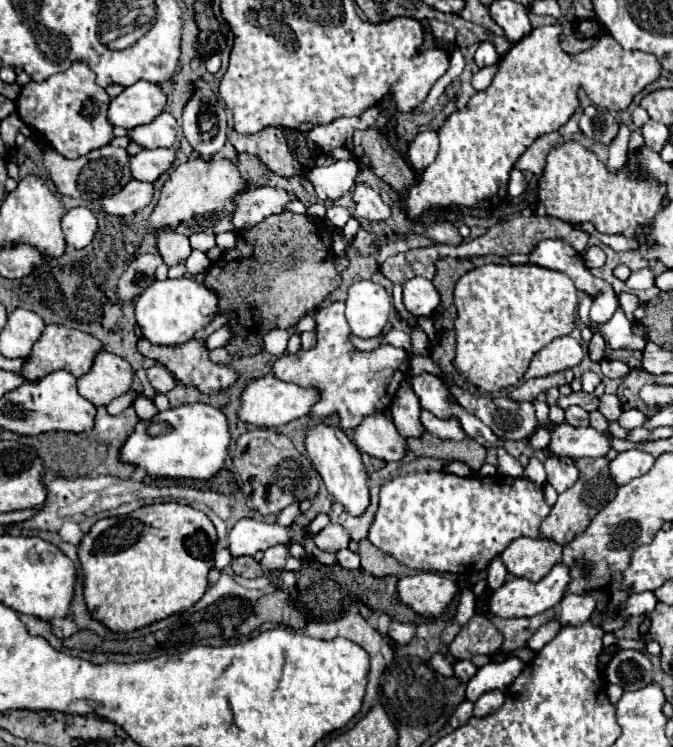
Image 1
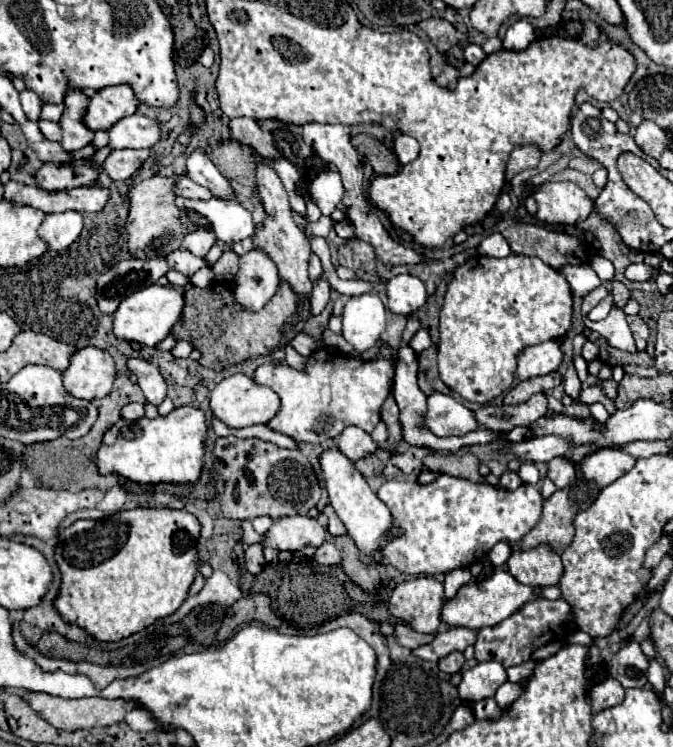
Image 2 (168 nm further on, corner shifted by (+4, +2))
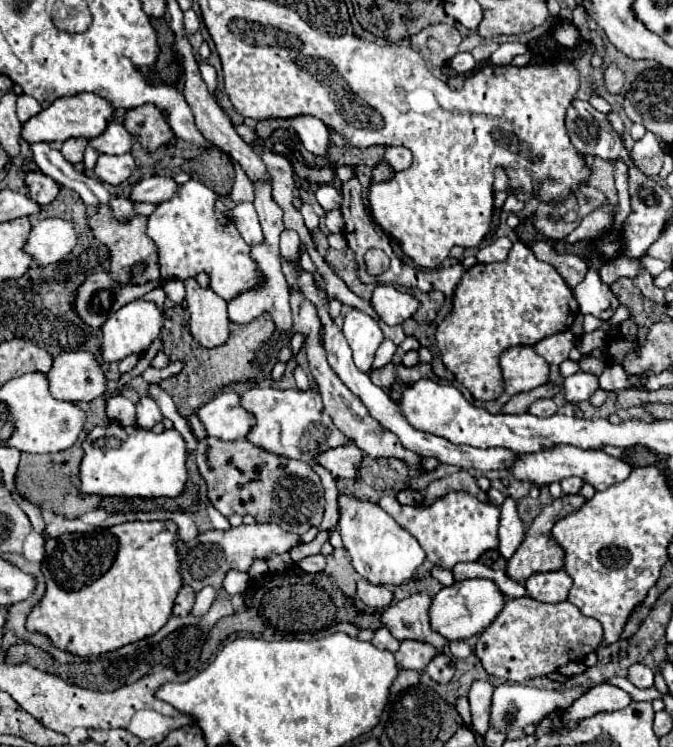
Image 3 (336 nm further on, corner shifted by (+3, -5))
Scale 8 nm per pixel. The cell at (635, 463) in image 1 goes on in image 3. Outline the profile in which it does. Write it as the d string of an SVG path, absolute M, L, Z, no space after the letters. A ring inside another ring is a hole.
M561 445L561 447L551 447L551 449L545 449L539 453L525 455L511 467L511 473L519 481L529 481L529 483L537 483L537 485L551 485L551 483L567 479L567 477L579 477L585 483L593 485L595 491L605 491L607 487L627 479L631 469L633 467L627 461L615 459L615 457L607 455L605 451L583 451L577 447Z

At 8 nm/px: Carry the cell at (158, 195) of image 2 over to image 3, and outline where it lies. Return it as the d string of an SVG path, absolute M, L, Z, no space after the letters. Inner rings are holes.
M101 205L97 213L89 221L93 235L103 241L109 251L111 251L111 275L117 279L117 283L147 283L147 281L157 281L159 279L159 251L153 239L147 237L147 217L145 215L135 215L131 219L119 219L113 215L113 209L107 205Z

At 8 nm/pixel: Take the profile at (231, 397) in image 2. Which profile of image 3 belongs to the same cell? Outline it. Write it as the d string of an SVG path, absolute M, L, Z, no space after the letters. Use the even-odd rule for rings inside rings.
M235 391L215 395L209 403L199 407L197 415L203 421L207 435L223 441L245 439L255 425L255 415L241 405L241 397Z

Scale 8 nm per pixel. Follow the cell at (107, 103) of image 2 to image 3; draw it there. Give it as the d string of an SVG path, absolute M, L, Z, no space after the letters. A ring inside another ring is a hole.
M81 93L75 97L61 97L51 107L43 109L39 115L31 117L27 123L23 123L23 139L27 143L51 143L51 141L67 141L71 137L85 137L95 139L105 131L105 127L115 119L115 107L111 101L97 93Z

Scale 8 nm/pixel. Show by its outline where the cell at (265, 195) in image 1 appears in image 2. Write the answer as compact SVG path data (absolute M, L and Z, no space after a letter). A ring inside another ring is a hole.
M182 174L182 176L178 178L178 182L174 184L174 194L176 194L176 196L182 196L182 198L192 198L192 200L210 200L210 198L214 198L214 196L208 192L208 188L192 182L192 180L190 180L188 176L184 176L184 174Z

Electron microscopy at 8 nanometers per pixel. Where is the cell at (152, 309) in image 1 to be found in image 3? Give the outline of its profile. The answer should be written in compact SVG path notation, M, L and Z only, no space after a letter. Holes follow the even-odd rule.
M135 299L127 303L125 307L121 307L119 311L115 311L101 327L103 329L103 351L101 351L103 361L121 361L133 353L145 353L149 345L155 339L159 339L163 329L163 319L165 319L163 309L157 303L145 301L145 299Z

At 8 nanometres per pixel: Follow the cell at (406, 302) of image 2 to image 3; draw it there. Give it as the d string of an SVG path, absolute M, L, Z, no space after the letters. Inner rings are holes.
M377 285L373 291L371 303L377 311L377 315L387 323L387 325L399 325L405 319L413 317L413 313L419 307L419 301L415 295L407 291L399 291L393 285Z

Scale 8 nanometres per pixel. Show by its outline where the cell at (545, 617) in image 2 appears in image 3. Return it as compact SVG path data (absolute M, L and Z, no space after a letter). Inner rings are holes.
M523 597L509 599L505 611L501 611L493 625L479 635L475 657L489 675L523 683L533 677L545 677L569 661L583 661L587 653L597 651L599 641L601 625L595 619L581 615L569 601L541 603Z

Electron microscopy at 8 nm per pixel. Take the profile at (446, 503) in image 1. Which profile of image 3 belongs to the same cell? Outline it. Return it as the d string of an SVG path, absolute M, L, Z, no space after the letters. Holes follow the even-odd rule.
M449 491L431 505L401 505L393 493L383 495L379 505L425 549L427 559L417 567L415 575L429 575L433 567L453 569L461 561L477 561L485 551L497 549L499 545L499 521L501 507L483 503L467 491Z

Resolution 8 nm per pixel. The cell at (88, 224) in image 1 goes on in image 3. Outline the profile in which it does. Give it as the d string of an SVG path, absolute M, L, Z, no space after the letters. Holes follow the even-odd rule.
M41 219L33 225L25 251L29 251L39 265L61 261L77 245L77 229L73 221Z

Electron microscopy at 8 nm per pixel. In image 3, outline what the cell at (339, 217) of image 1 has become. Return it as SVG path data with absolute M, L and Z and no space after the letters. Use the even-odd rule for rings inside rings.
M329 211L327 217L325 217L325 225L331 233L341 233L345 223L343 223L343 215L339 211Z

